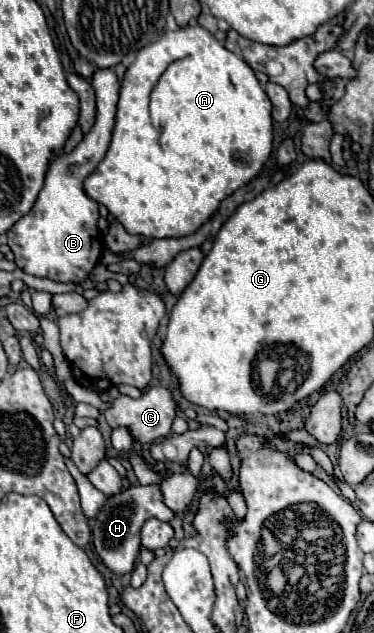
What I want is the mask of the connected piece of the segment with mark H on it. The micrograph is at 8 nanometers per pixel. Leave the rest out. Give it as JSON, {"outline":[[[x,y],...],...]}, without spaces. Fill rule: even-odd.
{"outline":[[[129,485],[127,489],[117,495],[111,495],[105,501],[105,507],[101,507],[101,511],[91,523],[91,531],[95,551],[113,573],[123,575],[133,571],[135,559],[141,549],[141,527],[151,517],[157,517],[161,521],[171,521],[175,517],[175,513],[163,503],[163,495],[157,485]]]}

